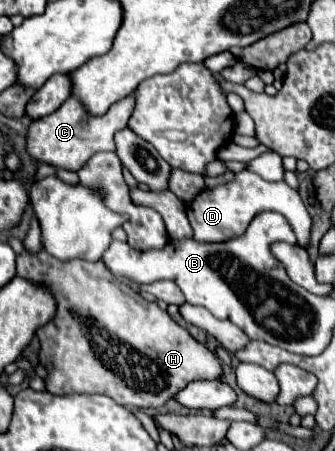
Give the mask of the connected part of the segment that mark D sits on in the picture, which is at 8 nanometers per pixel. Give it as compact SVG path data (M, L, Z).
M250 171L238 173L232 183L204 189L192 201L186 203L186 213L188 219L192 221L194 239L208 241L208 243L220 243L220 241L230 241L234 237L240 237L248 229L254 215L268 209L278 213L308 213L296 189L292 189L284 181L276 181L276 183L264 181L262 177Z

